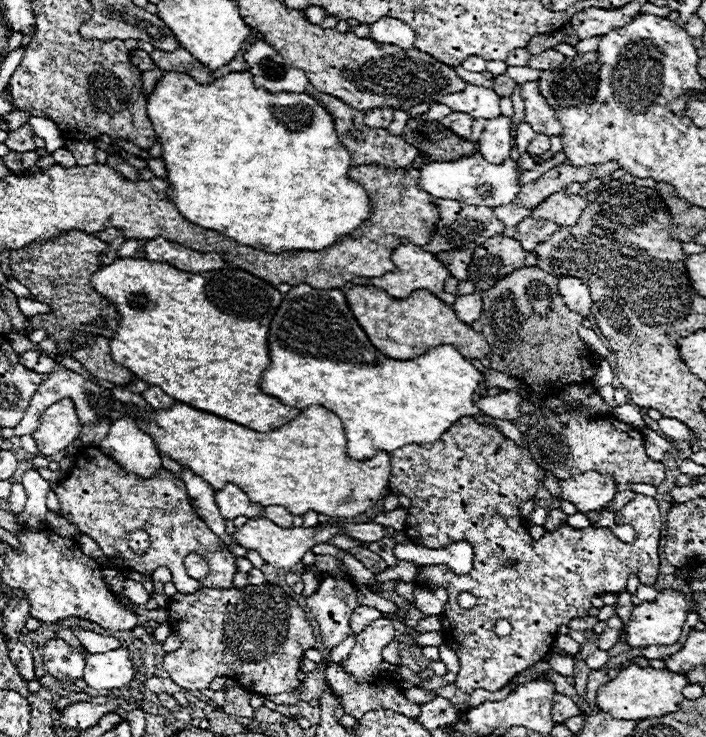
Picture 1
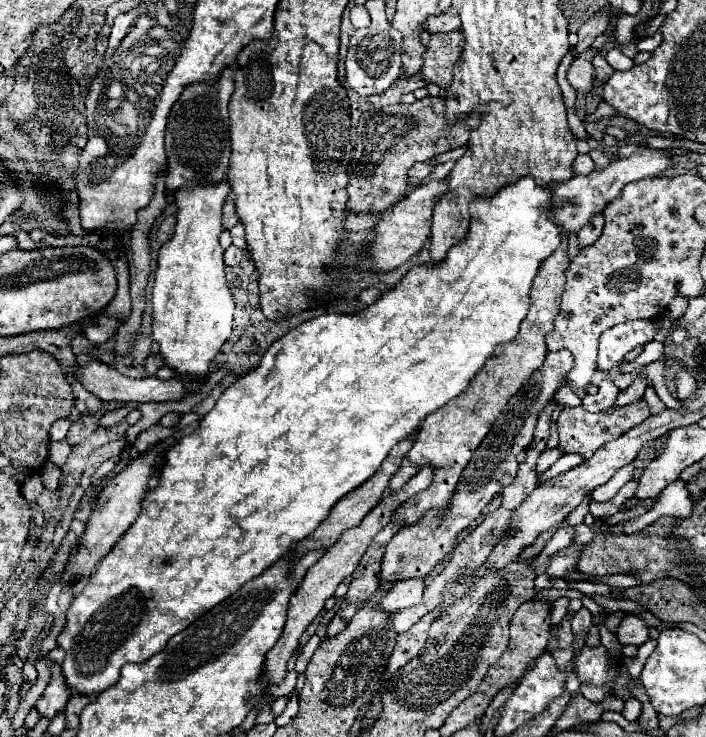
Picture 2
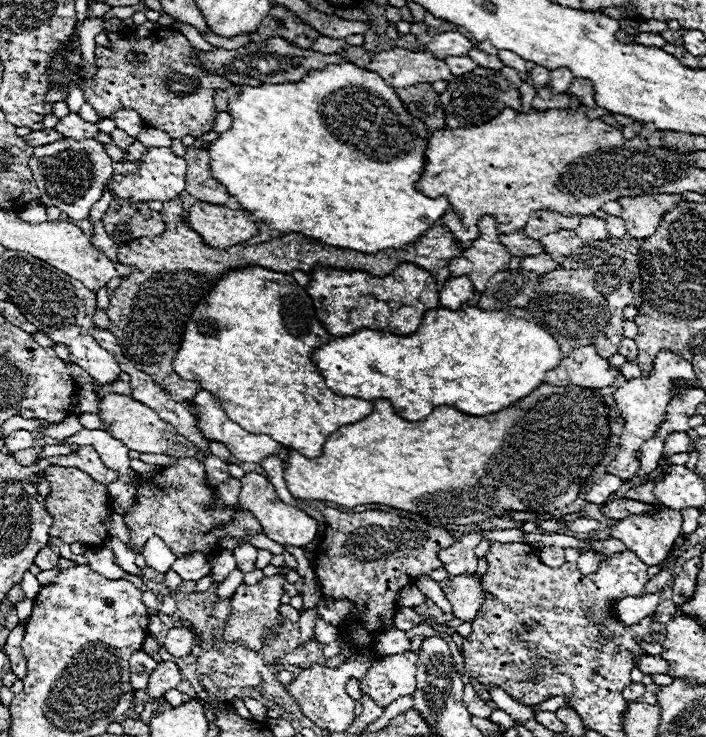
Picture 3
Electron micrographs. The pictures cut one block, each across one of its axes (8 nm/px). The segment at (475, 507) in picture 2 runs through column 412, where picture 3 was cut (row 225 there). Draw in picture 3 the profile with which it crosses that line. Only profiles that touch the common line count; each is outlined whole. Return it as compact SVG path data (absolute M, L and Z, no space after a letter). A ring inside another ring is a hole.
M538 210L528 218L522 230L526 236L538 240L544 234L552 234L552 230L576 230L578 224L580 224L580 216L562 216L550 210Z

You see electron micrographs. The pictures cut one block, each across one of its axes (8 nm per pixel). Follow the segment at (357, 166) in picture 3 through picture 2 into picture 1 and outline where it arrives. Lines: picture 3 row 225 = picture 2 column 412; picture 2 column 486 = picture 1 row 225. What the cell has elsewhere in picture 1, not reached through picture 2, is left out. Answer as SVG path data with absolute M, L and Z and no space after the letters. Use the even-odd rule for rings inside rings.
M164 72L158 78L152 94L148 96L146 112L154 126L158 140L162 144L162 160L166 164L166 172L168 172L166 178L170 184L168 198L178 208L178 212L192 224L198 224L208 230L216 230L216 232L230 236L232 240L252 246L256 250L280 254L280 252L290 252L290 250L324 250L324 248L336 244L342 236L360 228L360 224L366 218L370 218L370 214L372 214L366 190L348 178L348 170L352 168L350 154L336 136L332 116L326 112L324 106L320 106L312 96L308 96L304 92L270 94L264 88L256 88L252 82L252 74L248 74L248 72L230 72L230 74L214 80L212 84L198 84L190 76L180 74L180 72Z

